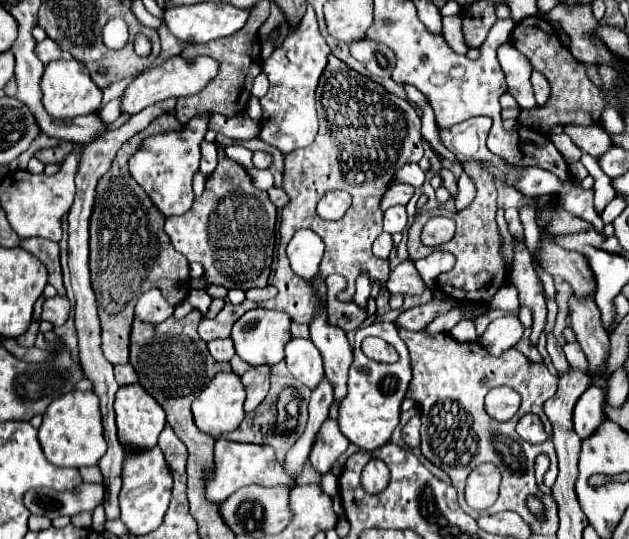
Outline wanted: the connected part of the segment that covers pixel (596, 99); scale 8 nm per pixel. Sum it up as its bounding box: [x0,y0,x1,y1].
[510,16,602,134]

